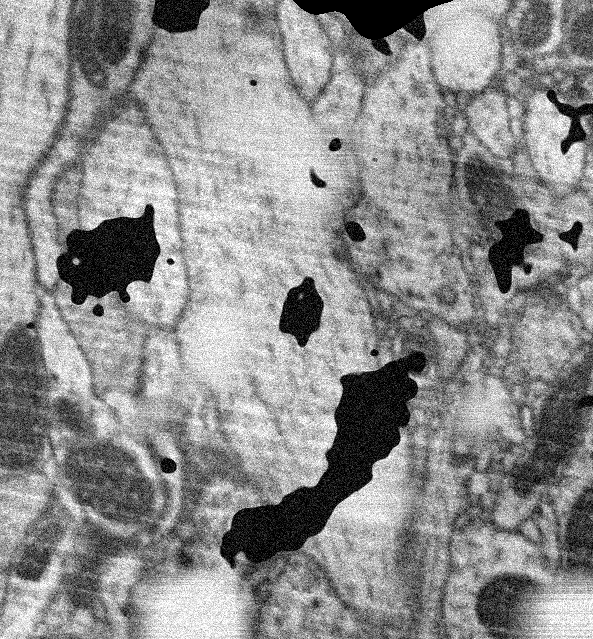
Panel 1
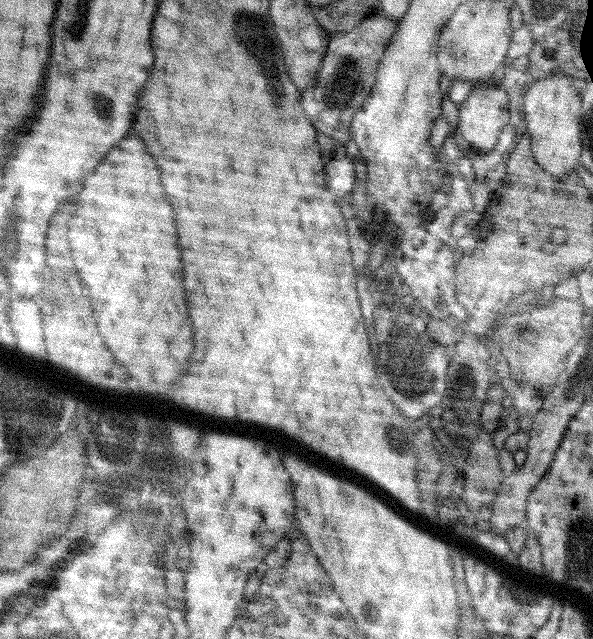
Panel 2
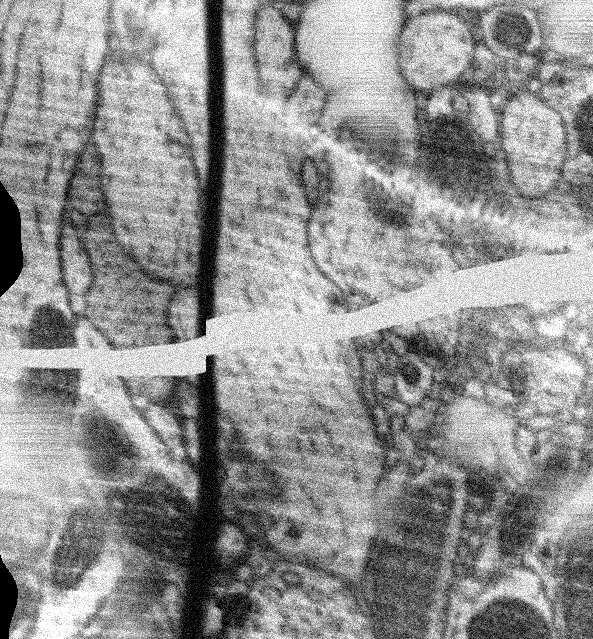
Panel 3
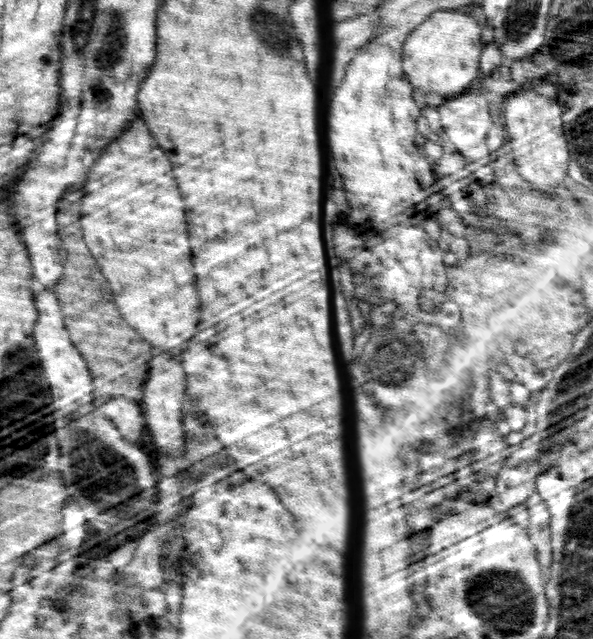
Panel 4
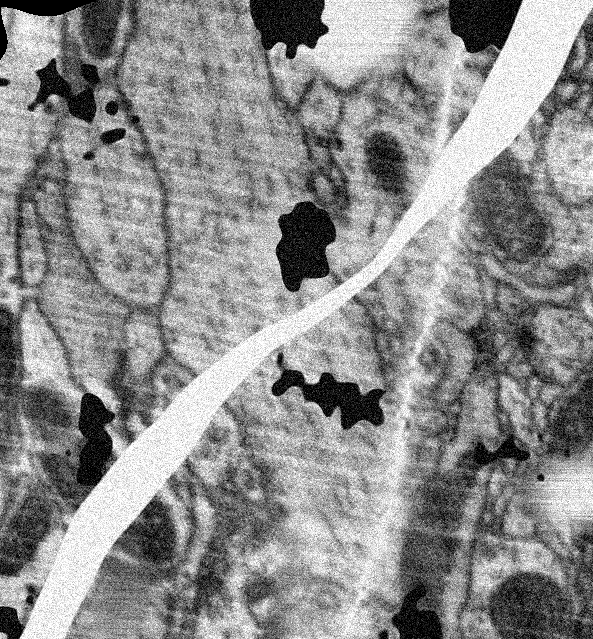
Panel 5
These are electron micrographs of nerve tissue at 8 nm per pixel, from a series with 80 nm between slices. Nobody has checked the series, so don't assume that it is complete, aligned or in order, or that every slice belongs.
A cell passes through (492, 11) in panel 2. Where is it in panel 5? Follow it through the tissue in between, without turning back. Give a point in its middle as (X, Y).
(439, 49)

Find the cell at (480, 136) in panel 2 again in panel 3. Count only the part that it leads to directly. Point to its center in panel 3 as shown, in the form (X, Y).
(485, 120)

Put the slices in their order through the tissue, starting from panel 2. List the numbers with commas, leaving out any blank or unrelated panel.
2, 4, 1, 5, 3

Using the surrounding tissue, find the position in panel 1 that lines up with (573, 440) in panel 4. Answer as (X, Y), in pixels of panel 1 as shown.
(571, 448)

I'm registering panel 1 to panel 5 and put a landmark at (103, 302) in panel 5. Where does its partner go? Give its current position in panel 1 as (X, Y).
(122, 307)

